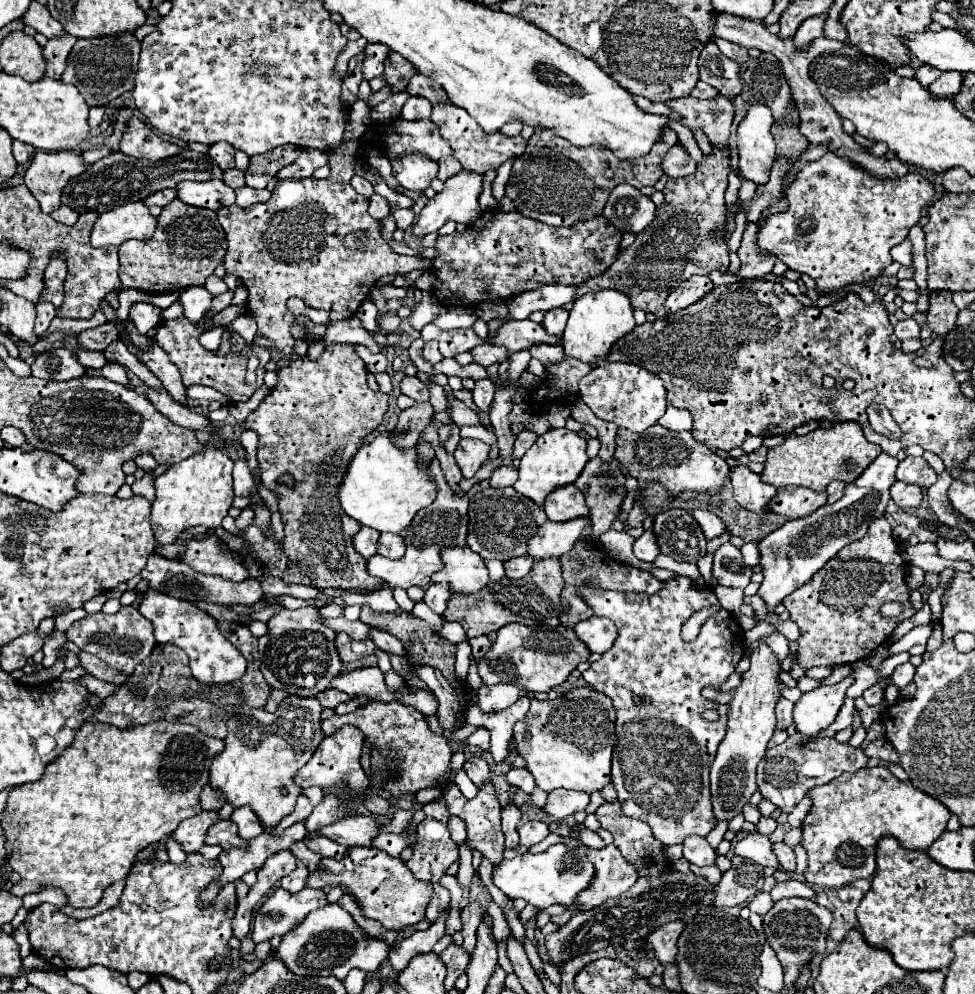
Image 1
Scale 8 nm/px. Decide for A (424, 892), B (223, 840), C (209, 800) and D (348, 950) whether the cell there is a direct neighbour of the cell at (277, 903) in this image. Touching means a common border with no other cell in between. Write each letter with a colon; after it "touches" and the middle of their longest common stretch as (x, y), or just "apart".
A: touches (314, 887)
B: apart
C: apart
D: touches (305, 917)

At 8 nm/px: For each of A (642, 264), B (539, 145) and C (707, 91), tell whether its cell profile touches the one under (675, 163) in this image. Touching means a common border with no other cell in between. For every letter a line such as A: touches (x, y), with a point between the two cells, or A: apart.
A: touches (686, 175)
B: touches (664, 155)
C: apart

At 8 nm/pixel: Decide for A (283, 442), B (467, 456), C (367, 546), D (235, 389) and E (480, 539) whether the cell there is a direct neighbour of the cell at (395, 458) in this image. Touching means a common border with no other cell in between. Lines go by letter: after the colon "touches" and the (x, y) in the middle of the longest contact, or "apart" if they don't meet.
A: touches (339, 484)
B: apart
C: touches (372, 528)
D: apart
E: apart

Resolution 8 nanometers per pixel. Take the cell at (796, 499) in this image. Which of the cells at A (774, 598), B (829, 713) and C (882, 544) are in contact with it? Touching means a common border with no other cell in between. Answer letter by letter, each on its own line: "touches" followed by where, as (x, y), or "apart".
A: touches (809, 514)
B: apart
C: apart

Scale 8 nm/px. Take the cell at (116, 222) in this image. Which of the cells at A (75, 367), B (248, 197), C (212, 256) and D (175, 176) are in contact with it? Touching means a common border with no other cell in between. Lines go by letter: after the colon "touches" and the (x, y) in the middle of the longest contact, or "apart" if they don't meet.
A: apart
B: apart
C: touches (138, 239)
D: touches (120, 205)

